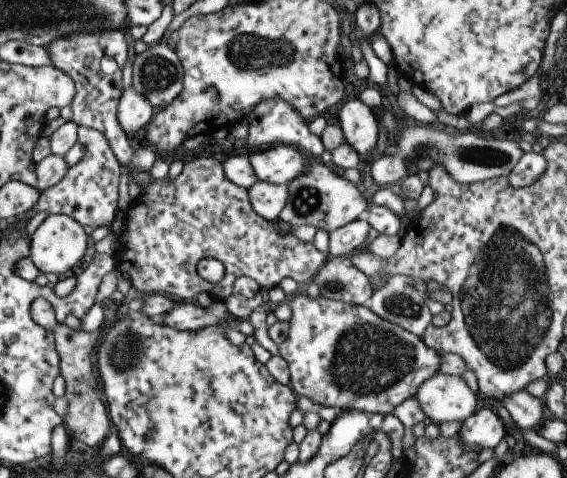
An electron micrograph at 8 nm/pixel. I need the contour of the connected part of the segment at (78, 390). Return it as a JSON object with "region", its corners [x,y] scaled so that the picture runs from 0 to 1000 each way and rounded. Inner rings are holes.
{"region":[[[63,623],[53,640],[53,661],[62,676],[79,688],[95,692],[95,718],[104,741],[104,782],[113,791],[115,828],[120,839],[118,862],[109,870],[113,891],[122,916],[138,916],[152,933],[175,939],[187,914],[194,910],[194,887],[187,849],[176,833],[176,808],[166,787],[166,757],[162,757],[162,732],[169,724],[173,703],[168,695],[145,695],[127,690],[115,676],[102,678],[97,649],[79,623]]]}

